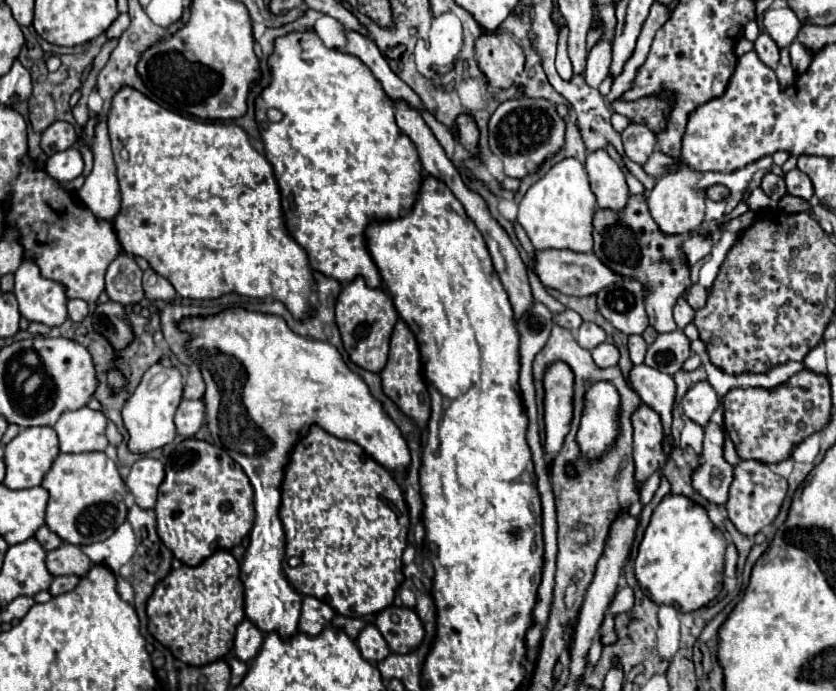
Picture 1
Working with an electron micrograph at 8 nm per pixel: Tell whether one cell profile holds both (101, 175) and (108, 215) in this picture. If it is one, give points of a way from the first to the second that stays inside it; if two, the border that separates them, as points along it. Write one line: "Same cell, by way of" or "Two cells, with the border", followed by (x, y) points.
Same cell, by way of (109, 205)

